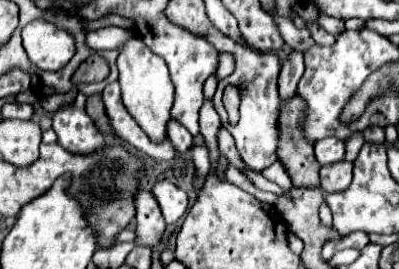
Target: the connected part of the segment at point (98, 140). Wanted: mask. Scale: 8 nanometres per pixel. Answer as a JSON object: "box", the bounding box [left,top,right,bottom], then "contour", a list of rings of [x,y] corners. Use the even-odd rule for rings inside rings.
{"box":[52,96,104,154],"contour":[[[78,96],[72,106],[64,106],[52,116],[52,128],[58,136],[58,144],[76,154],[86,154],[104,146],[104,136],[86,114],[84,100],[86,96]]]}

